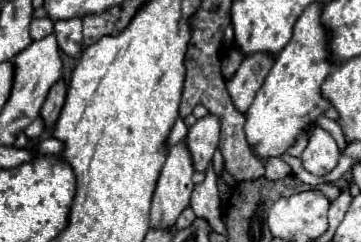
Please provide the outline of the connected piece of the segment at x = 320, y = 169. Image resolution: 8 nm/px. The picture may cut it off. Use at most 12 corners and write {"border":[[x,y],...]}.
{"border":[[314,128],[300,160],[324,176],[340,160],[334,138]]}

